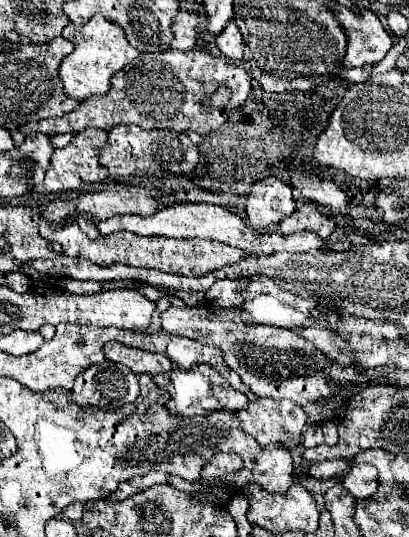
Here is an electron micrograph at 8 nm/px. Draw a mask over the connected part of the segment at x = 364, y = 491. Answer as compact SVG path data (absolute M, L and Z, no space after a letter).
M353 465L353 469L341 479L341 485L357 499L371 497L377 489L377 469L371 465Z

